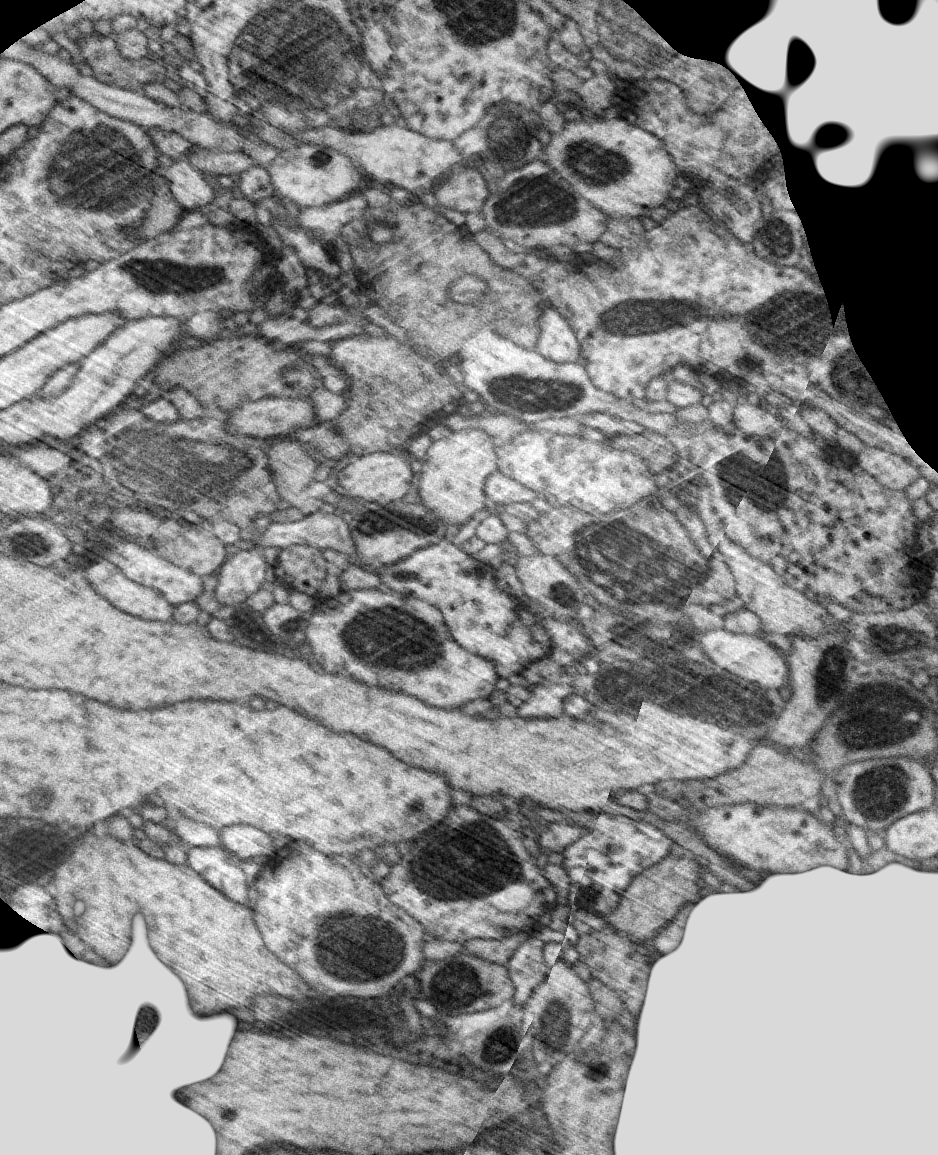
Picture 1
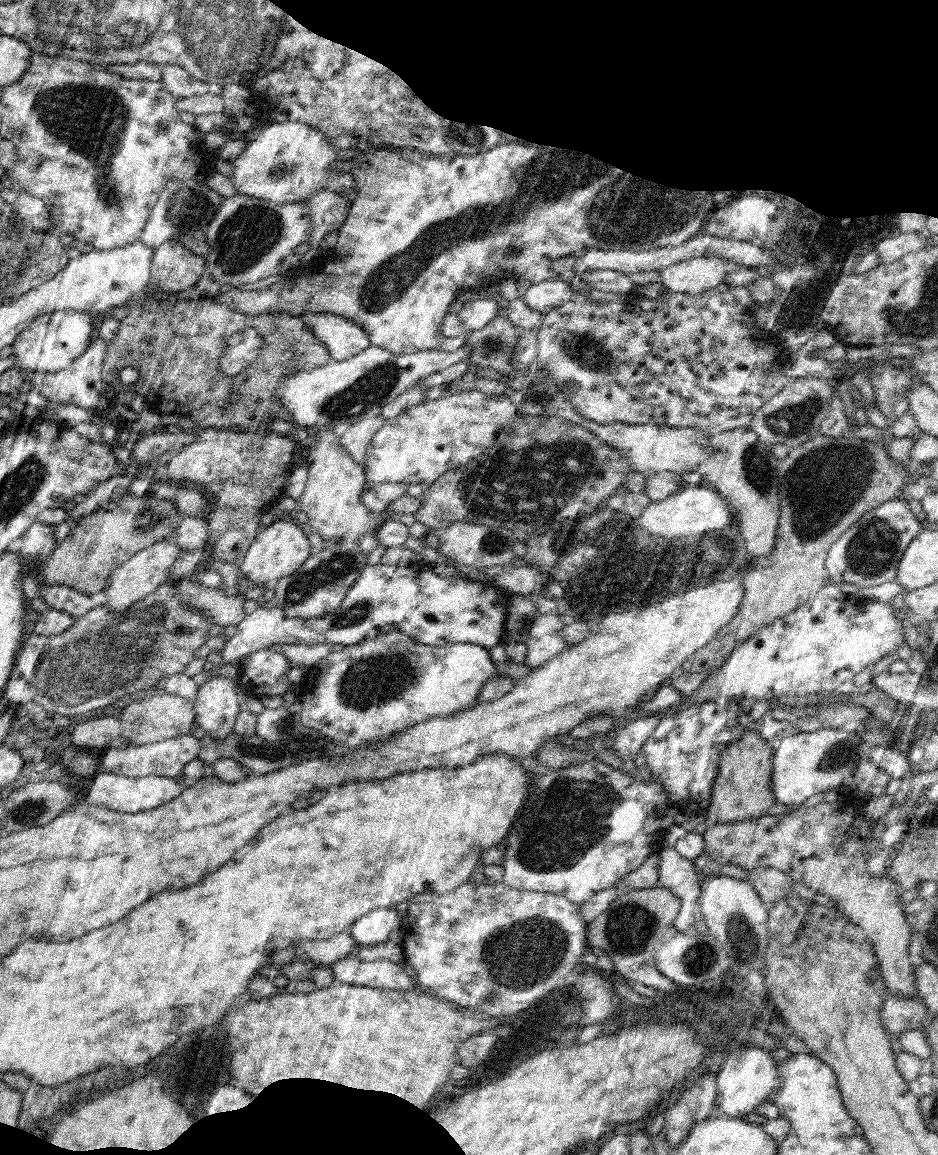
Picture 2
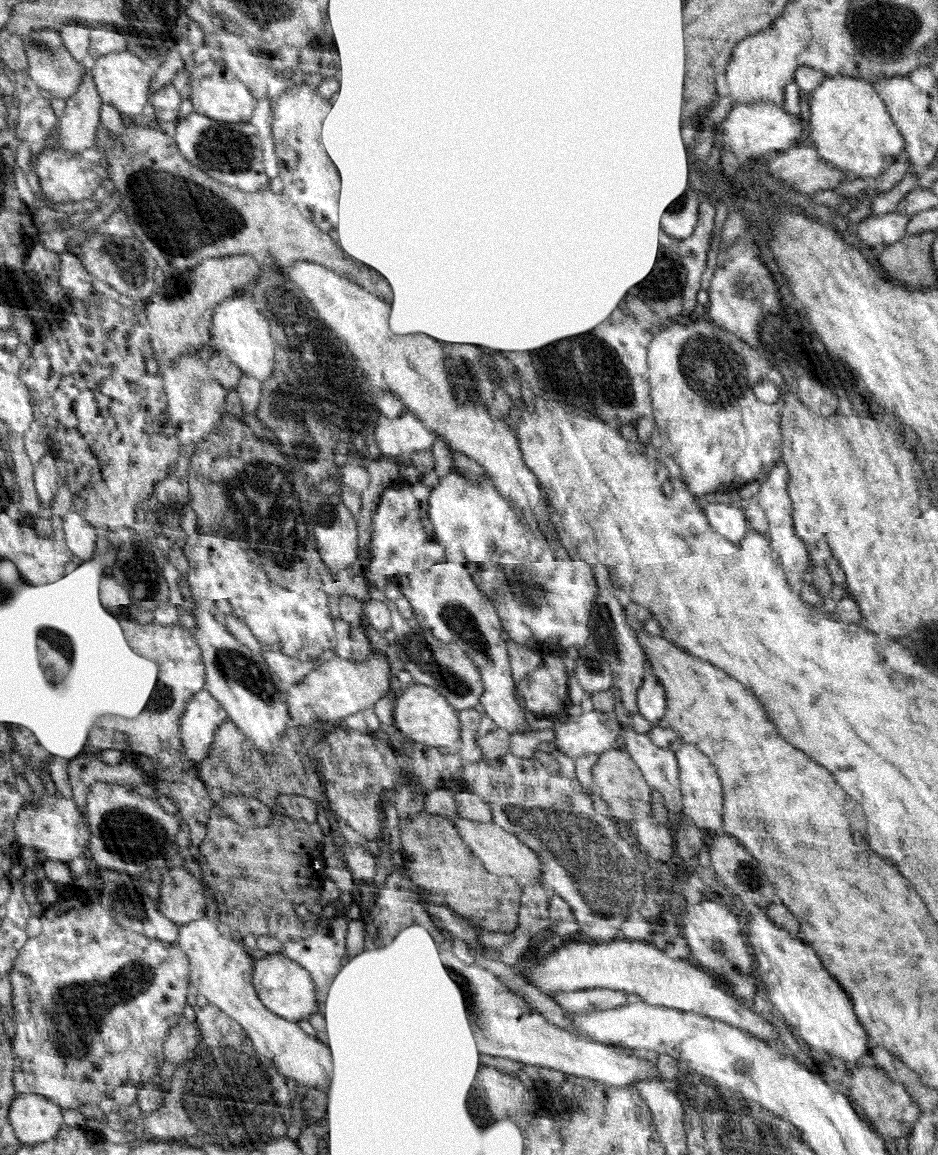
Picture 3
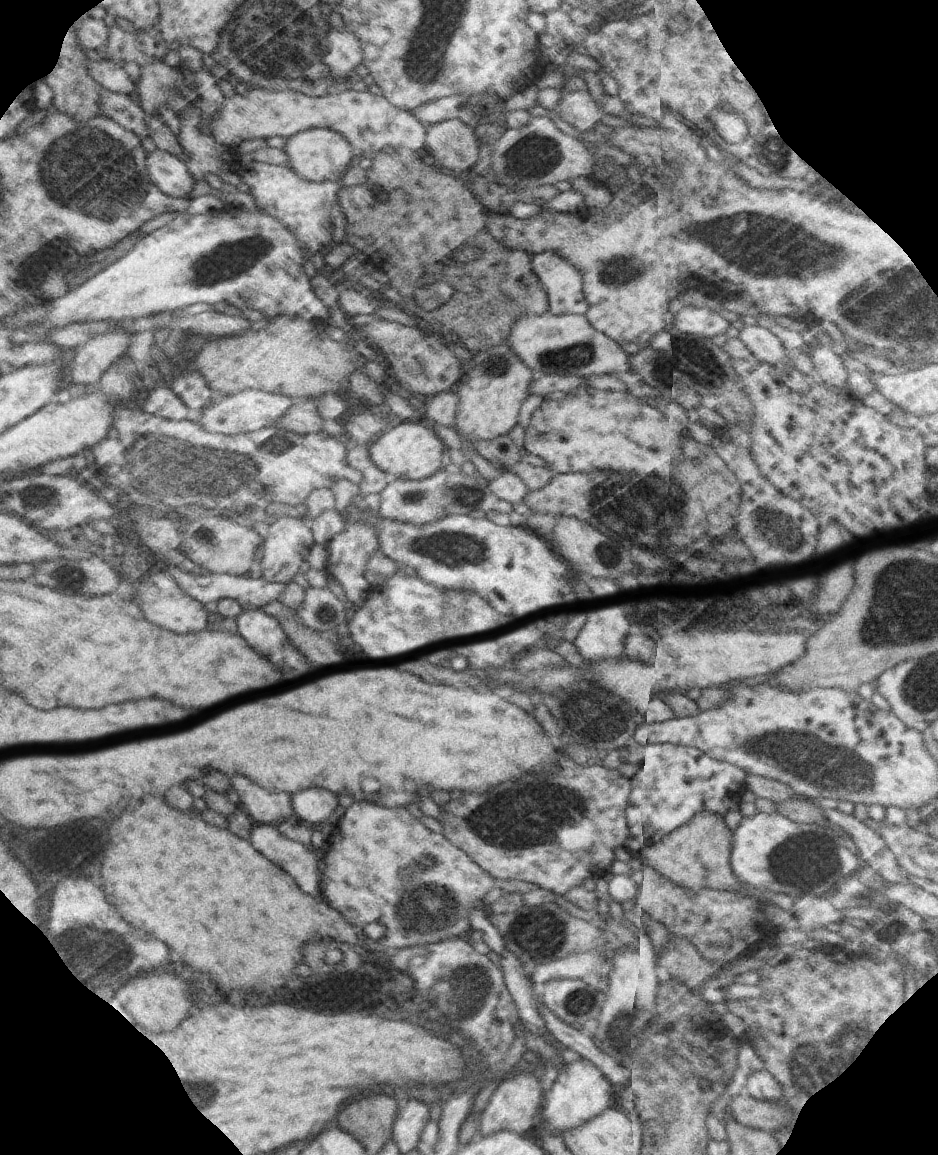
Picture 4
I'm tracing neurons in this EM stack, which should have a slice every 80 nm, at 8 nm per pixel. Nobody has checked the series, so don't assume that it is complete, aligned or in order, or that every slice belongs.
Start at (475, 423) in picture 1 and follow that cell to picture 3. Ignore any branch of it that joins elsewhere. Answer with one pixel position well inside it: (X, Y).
(292, 671)

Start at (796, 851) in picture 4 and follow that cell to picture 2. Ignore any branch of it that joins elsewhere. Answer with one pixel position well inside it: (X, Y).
(808, 762)

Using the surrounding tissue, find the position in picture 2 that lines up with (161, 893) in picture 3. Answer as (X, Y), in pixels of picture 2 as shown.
(185, 245)

